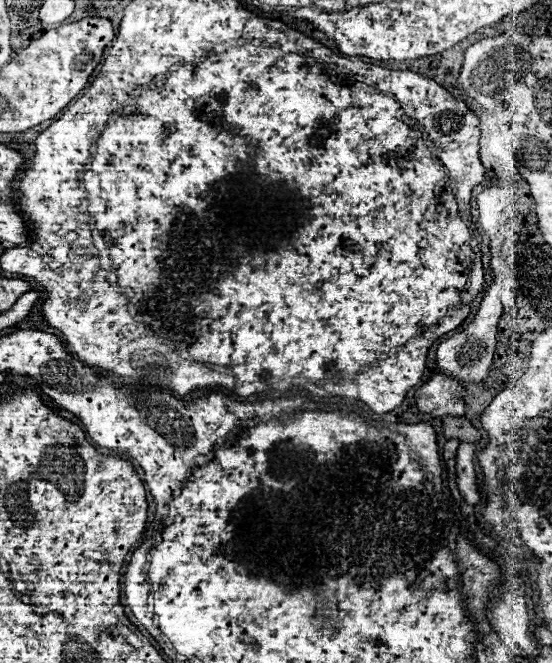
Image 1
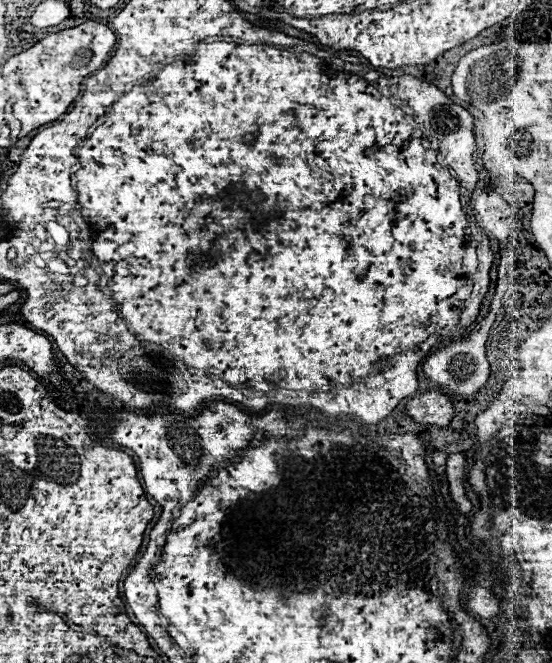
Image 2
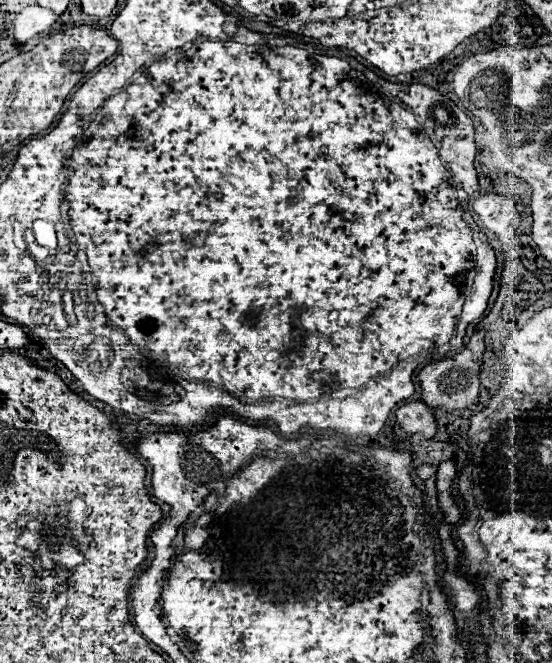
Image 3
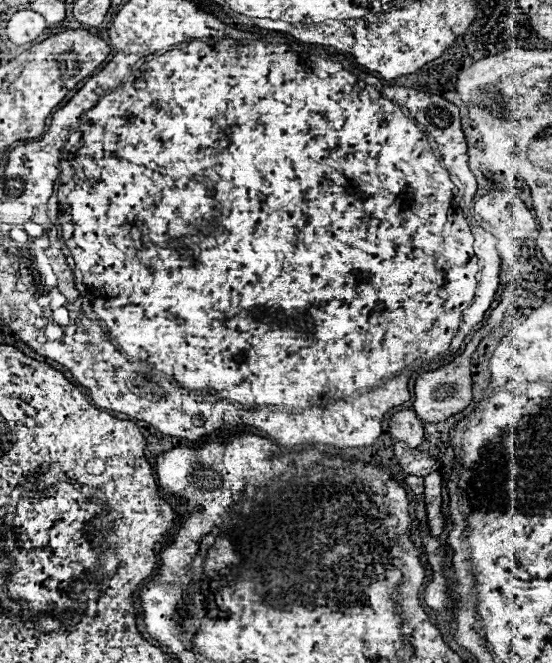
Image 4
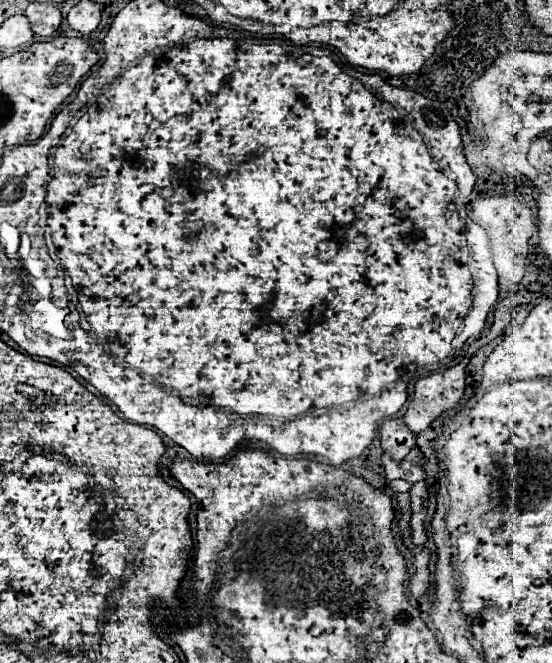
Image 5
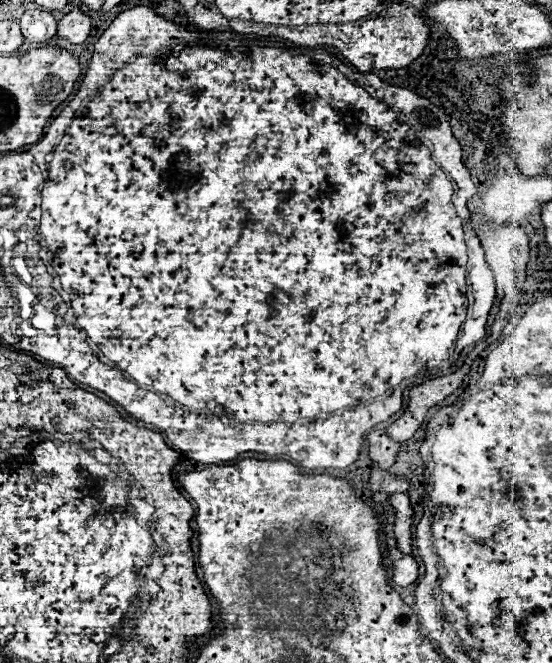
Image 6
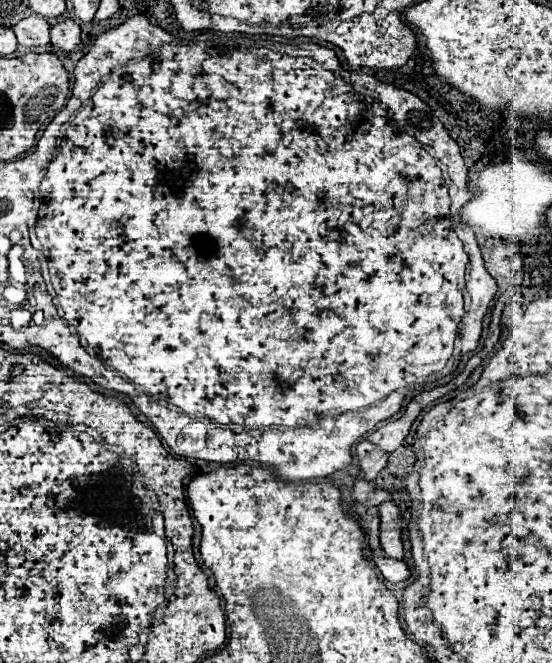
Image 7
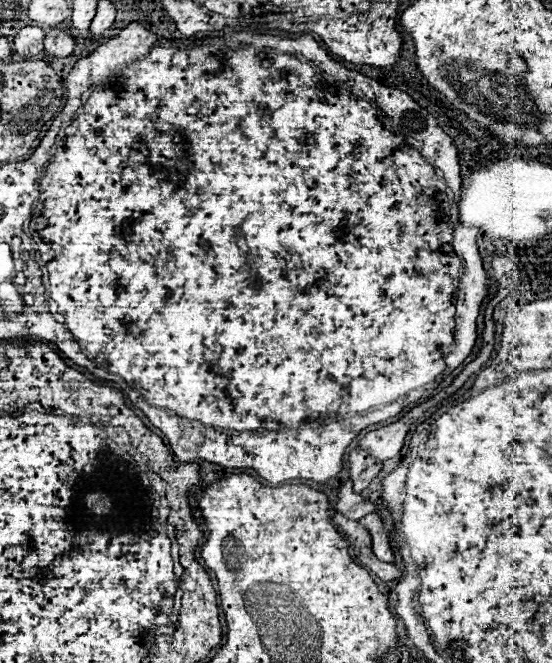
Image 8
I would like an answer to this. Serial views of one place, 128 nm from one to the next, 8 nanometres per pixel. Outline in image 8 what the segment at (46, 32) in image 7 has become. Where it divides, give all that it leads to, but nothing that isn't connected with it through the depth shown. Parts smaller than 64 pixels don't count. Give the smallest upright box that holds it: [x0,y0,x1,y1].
[14,26,44,56]

